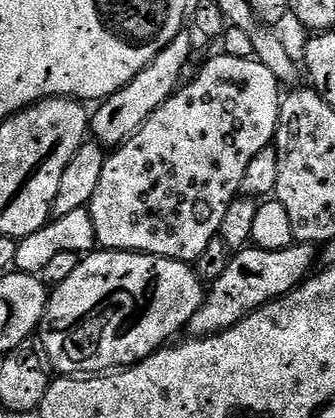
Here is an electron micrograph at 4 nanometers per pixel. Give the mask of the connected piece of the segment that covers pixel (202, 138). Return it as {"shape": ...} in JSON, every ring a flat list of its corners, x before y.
{"shape":[[217,54,194,76,194,81,183,83,173,96,169,96,159,108,152,113,124,143,119,144,107,155,104,170,100,174,100,182,96,185,96,194,88,205,92,226,95,228,95,238,103,249,115,252,147,252,150,256,163,256,169,260,185,260,196,262,208,242,212,242,221,233,224,214,233,200,239,199,242,190,244,170,248,170,248,162,260,154,260,150,271,147,278,135,278,109,280,107,280,85,278,79,257,58,245,60,232,58,225,54]]}

